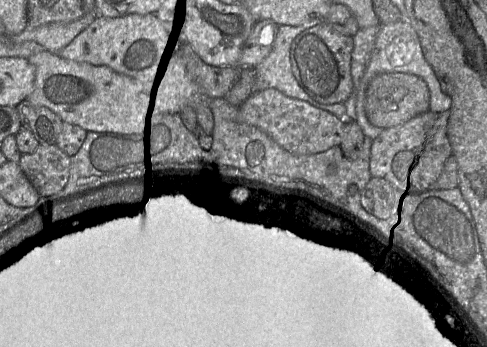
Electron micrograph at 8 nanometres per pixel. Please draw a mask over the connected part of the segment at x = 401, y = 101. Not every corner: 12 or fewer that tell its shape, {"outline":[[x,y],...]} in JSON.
{"outline":[[384,71],[356,98],[367,138],[416,113],[422,84]]}

